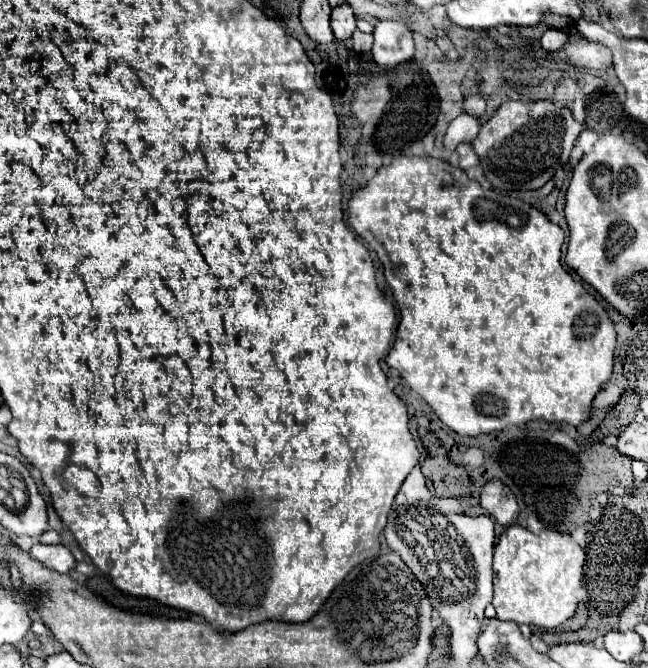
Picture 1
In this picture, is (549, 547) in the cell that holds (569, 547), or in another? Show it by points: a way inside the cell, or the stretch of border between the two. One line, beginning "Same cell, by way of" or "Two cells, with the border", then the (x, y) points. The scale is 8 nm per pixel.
Same cell, by way of (559, 548)

